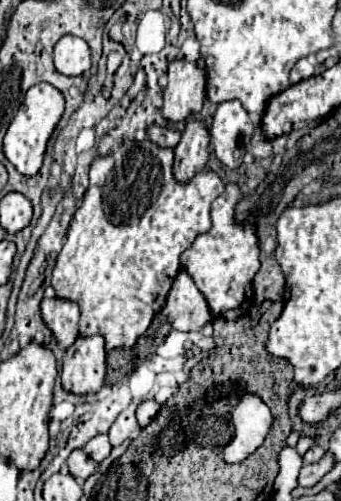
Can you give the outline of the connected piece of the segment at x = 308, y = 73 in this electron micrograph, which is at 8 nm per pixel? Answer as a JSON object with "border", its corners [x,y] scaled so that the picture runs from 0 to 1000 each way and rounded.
{"border":[[[883,116],[883,120],[877,120],[877,124],[859,132],[848,160],[853,160],[853,168],[871,168],[871,164],[883,164],[883,160],[912,156],[918,148],[924,148],[918,120],[912,120],[912,116]]]}

